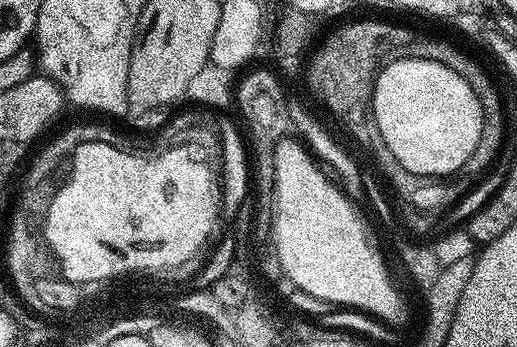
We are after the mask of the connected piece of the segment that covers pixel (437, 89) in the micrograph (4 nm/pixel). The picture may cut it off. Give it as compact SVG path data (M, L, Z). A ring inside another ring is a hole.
M404 59L381 69L376 91L376 116L378 125L384 127L386 141L392 143L390 151L399 154L397 164L407 164L413 171L443 170L446 177L459 171L461 165L468 160L470 153L478 145L478 137L482 137L484 114L482 105L470 89L470 85L454 69L446 69L438 61Z

